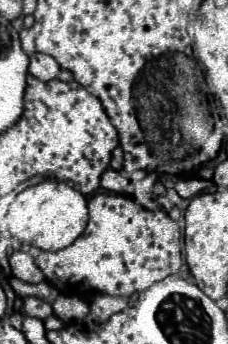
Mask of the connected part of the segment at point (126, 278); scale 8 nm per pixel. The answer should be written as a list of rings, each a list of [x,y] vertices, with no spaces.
[[[96,194],[90,198],[88,210],[90,220],[86,232],[68,248],[58,252],[30,248],[34,264],[44,272],[50,284],[64,282],[78,286],[86,282],[86,288],[94,292],[130,298],[134,292],[142,292],[180,270],[180,230],[166,212],[158,218],[154,212],[136,204],[132,196],[122,194]]]

